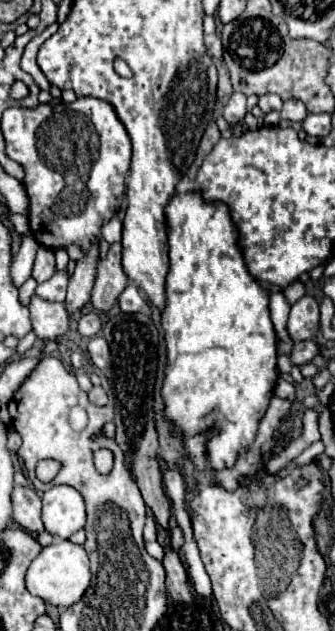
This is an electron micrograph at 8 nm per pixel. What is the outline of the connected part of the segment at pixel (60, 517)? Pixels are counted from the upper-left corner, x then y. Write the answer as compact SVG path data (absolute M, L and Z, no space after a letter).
M53 486L43 494L45 530L59 538L69 538L85 526L83 496L71 486Z

